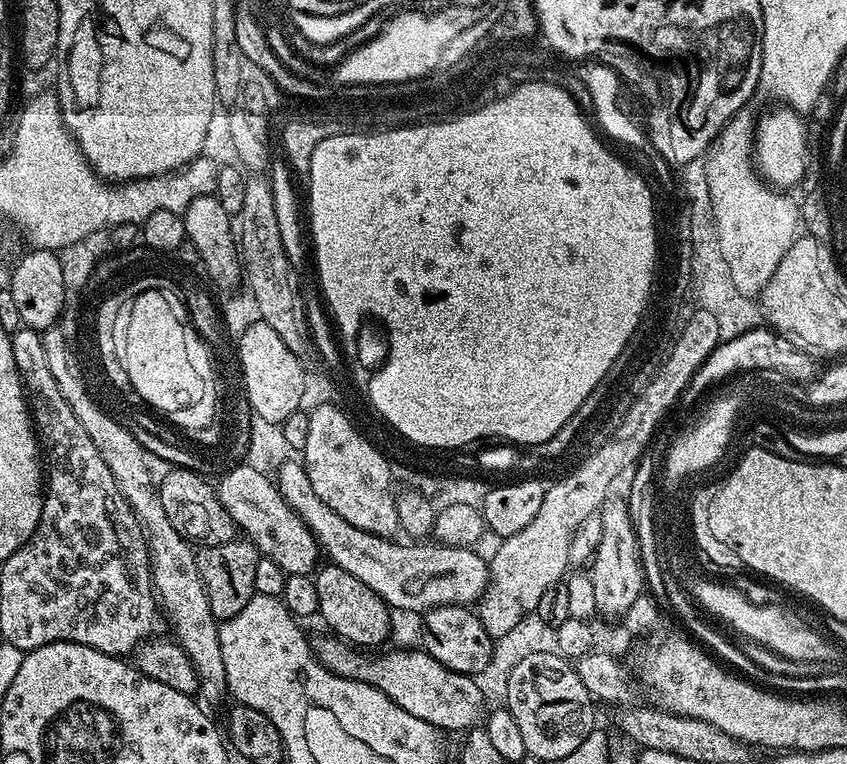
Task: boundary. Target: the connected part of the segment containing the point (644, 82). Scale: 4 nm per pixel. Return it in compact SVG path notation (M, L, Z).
M608 36L608 44L605 45L604 61L607 65L615 69L618 75L627 83L634 82L637 90L648 100L646 112L648 114L648 122L646 120L647 137L653 144L660 149L661 154L667 161L673 162L676 154L672 149L672 141L674 136L679 136L680 132L688 134L688 123L685 123L685 117L688 116L688 109L692 108L693 100L696 98L696 88L699 87L699 72L697 68L696 56L687 55L658 55L653 59L653 53L648 52L647 48L640 50L640 44L634 44L632 40L621 40L620 36Z

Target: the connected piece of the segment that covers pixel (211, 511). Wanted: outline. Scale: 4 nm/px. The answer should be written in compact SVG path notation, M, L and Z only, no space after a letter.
M171 467L171 471L159 483L162 506L166 516L178 534L189 543L200 546L216 546L235 539L238 529L216 496L215 487L208 484L199 471L188 467Z

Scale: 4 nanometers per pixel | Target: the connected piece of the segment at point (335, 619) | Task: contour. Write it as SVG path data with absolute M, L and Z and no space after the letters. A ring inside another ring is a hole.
M328 562L323 566L317 567L314 572L316 581L316 589L318 590L318 613L319 619L324 619L324 624L329 633L335 634L339 639L353 645L359 646L364 650L372 650L375 644L380 644L388 636L388 631L392 628L392 616L388 604L378 594L374 594L374 590L370 590L370 586L366 586L366 582L358 582L358 578L354 578L354 574L342 570L342 566Z

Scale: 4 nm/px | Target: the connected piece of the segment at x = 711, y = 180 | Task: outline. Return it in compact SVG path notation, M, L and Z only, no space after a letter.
M748 110L737 112L724 123L724 129L702 160L702 175L710 185L718 244L730 266L731 281L740 294L753 298L759 297L770 278L774 278L778 262L786 258L801 231L796 204L788 197L791 195L765 182L754 163L756 122L757 117L751 116Z

